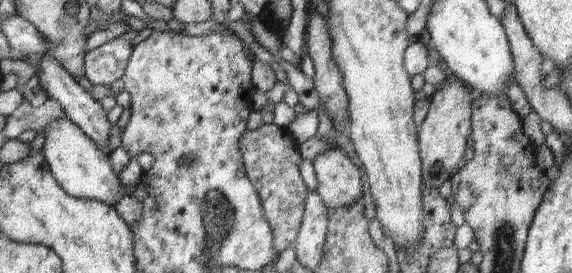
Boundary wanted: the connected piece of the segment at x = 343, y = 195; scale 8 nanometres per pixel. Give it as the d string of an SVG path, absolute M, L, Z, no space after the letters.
M342 148L327 149L311 161L316 174L316 191L328 209L353 204L363 197L361 171Z

